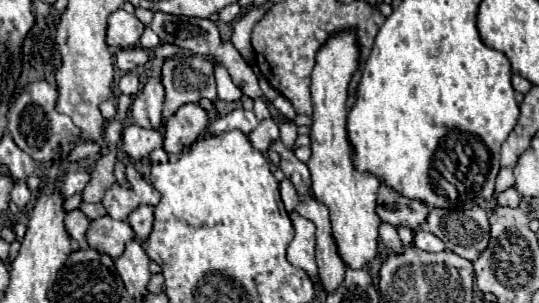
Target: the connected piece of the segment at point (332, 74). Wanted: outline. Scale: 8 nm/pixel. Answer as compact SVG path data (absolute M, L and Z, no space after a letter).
M340 32L328 38L328 42L316 54L316 66L312 72L312 158L310 168L310 194L330 210L332 238L340 252L340 258L348 268L366 268L378 254L378 226L376 216L376 188L380 180L372 174L360 174L350 160L350 142L346 138L346 98L348 82L358 68L358 44L354 32Z

